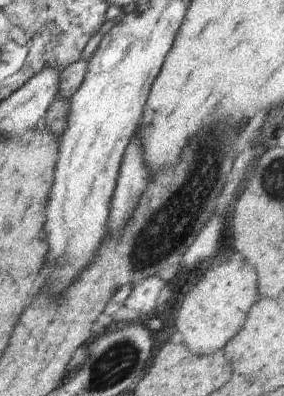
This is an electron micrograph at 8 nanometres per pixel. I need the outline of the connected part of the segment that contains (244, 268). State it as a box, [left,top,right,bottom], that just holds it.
[175,261,258,356]

